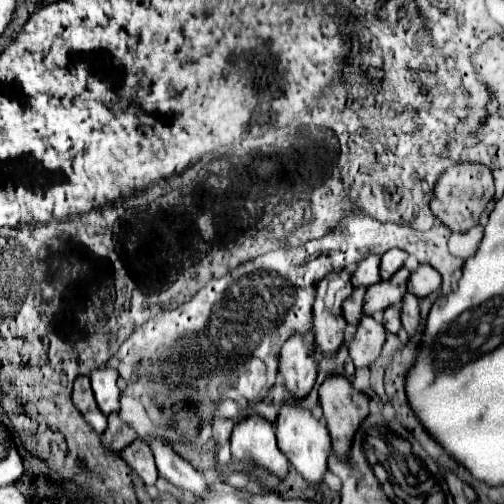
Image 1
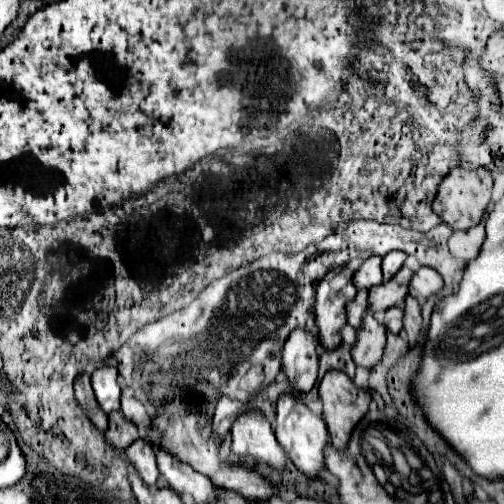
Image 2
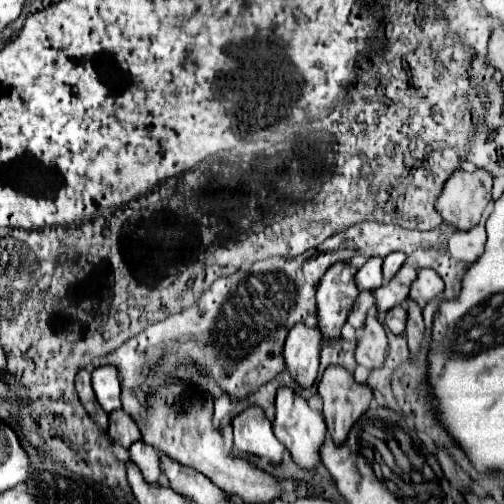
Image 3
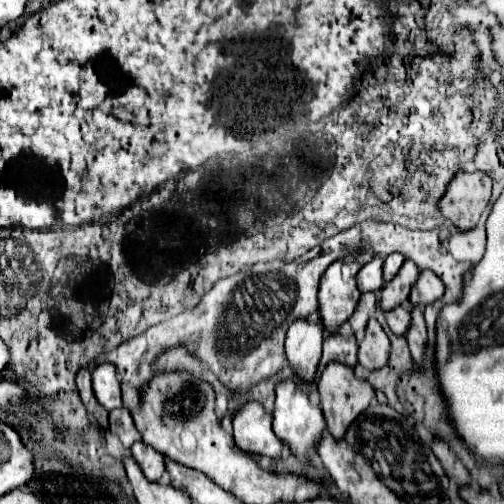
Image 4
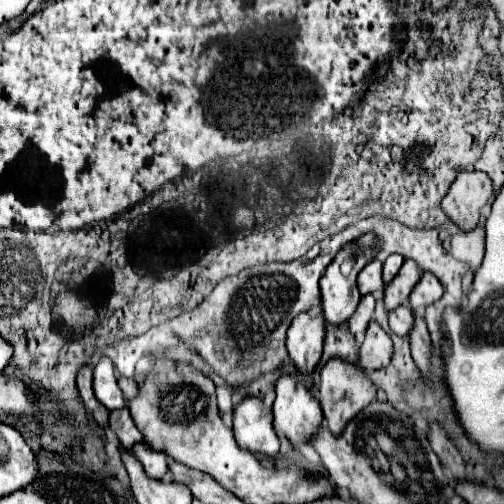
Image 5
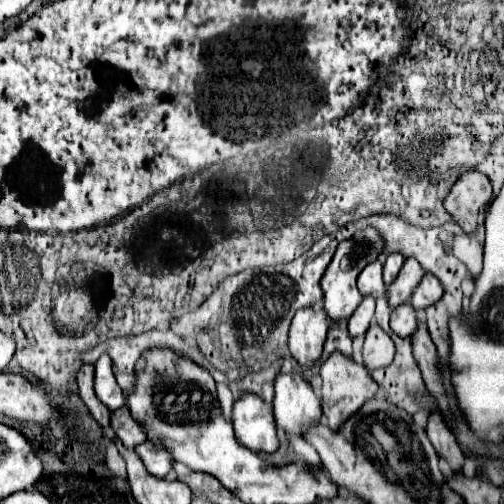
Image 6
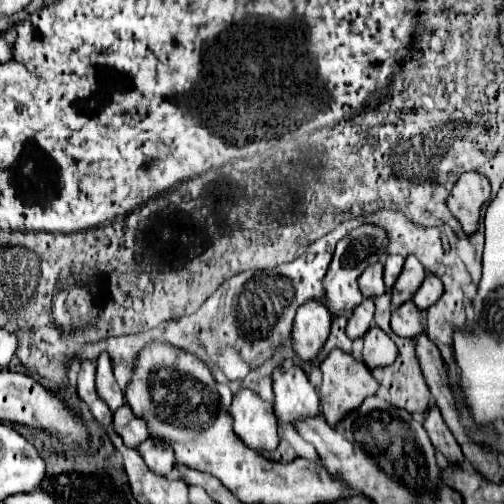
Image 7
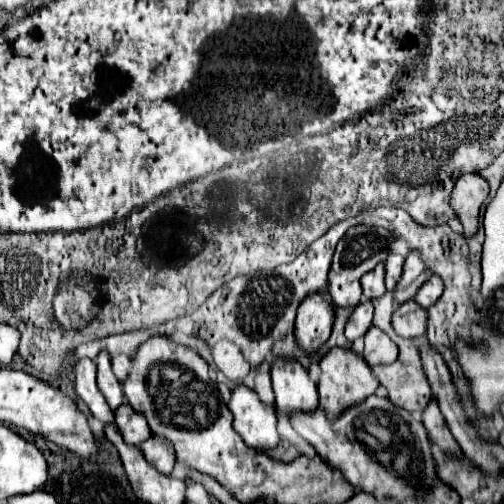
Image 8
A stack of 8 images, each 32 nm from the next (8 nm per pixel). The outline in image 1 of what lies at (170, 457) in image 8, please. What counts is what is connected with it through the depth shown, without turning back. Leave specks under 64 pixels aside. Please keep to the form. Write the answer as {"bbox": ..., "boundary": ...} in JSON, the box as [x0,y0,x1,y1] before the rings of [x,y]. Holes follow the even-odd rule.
{"bbox":[120,438,158,486],"boundary":[[[136,438],[128,448],[124,448],[120,452],[120,456],[144,480],[146,486],[152,486],[156,482],[158,470],[156,470],[156,464],[154,464],[154,456],[152,456],[150,446],[142,438]]]}

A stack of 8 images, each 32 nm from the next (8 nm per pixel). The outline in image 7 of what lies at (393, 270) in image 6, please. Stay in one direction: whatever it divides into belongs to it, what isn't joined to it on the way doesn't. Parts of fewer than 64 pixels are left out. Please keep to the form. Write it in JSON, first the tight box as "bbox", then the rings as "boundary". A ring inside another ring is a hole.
{"bbox":[384,254,404,290],"boundary":[[[390,254],[386,264],[384,264],[384,284],[386,284],[386,290],[392,290],[392,284],[398,280],[400,272],[402,272],[402,266],[404,266],[404,256],[398,256],[398,254]]]}

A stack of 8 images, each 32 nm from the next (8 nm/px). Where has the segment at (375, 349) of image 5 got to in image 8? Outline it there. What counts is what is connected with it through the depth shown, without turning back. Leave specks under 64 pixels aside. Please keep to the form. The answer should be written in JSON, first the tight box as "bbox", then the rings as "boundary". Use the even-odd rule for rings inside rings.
{"bbox":[364,326,398,366],"boundary":[[[372,326],[364,336],[364,360],[370,366],[376,366],[376,364],[392,364],[396,356],[398,346],[388,336],[384,336],[384,332]]]}

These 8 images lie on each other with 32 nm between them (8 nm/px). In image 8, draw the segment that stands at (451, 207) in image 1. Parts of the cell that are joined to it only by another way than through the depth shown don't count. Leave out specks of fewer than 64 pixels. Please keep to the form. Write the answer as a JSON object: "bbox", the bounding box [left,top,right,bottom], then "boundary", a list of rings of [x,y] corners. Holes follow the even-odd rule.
{"bbox":[452,174,488,238],"boundary":[[[480,174],[462,176],[456,182],[452,192],[452,208],[464,226],[466,238],[472,238],[478,232],[478,214],[486,198],[488,198],[488,182]]]}

